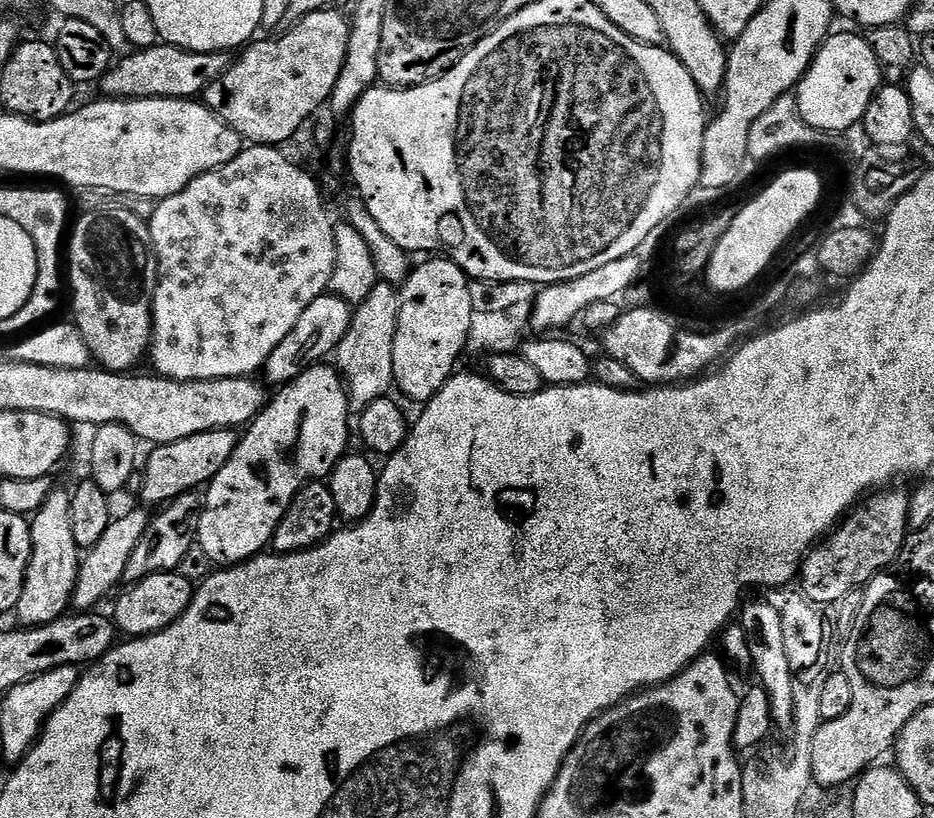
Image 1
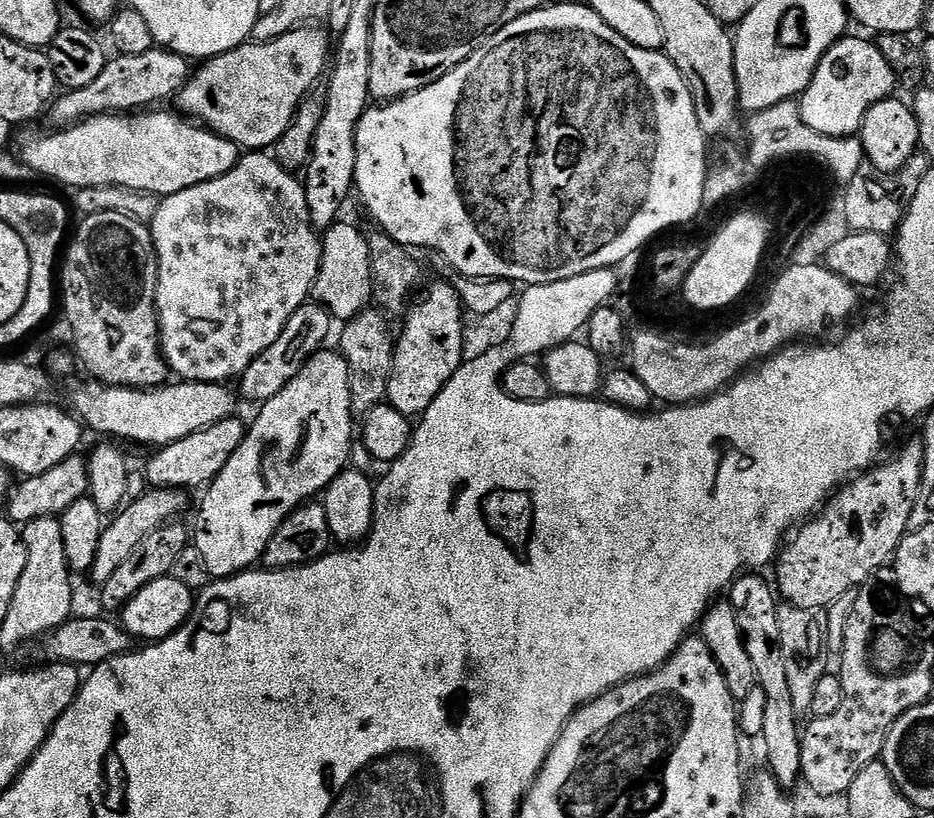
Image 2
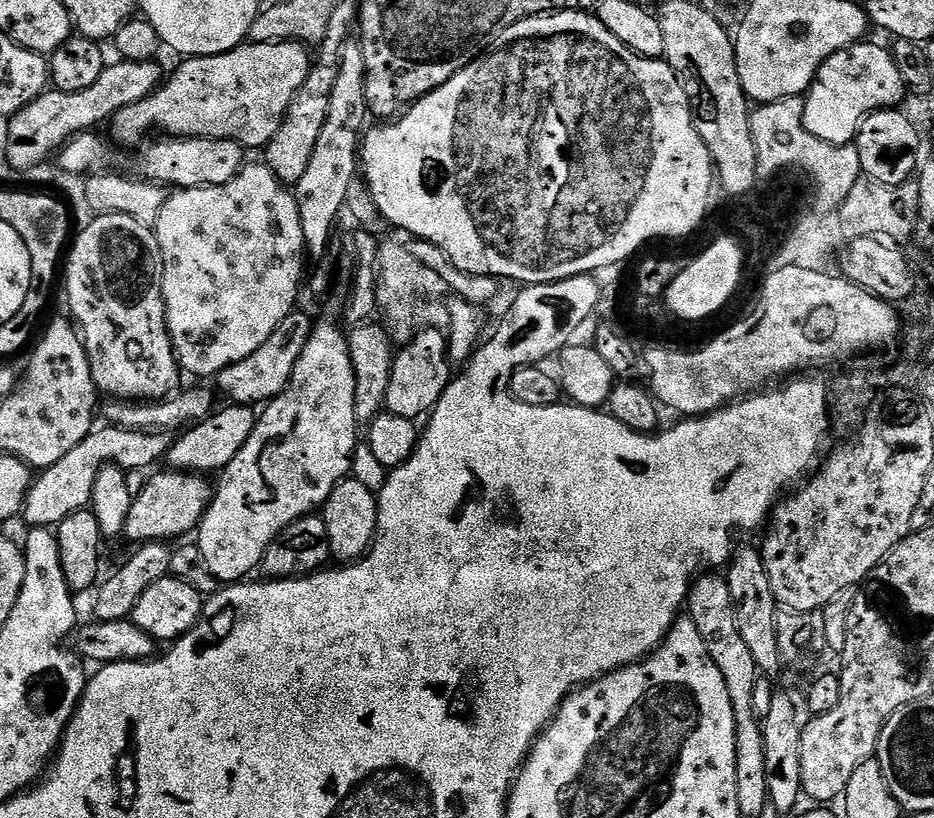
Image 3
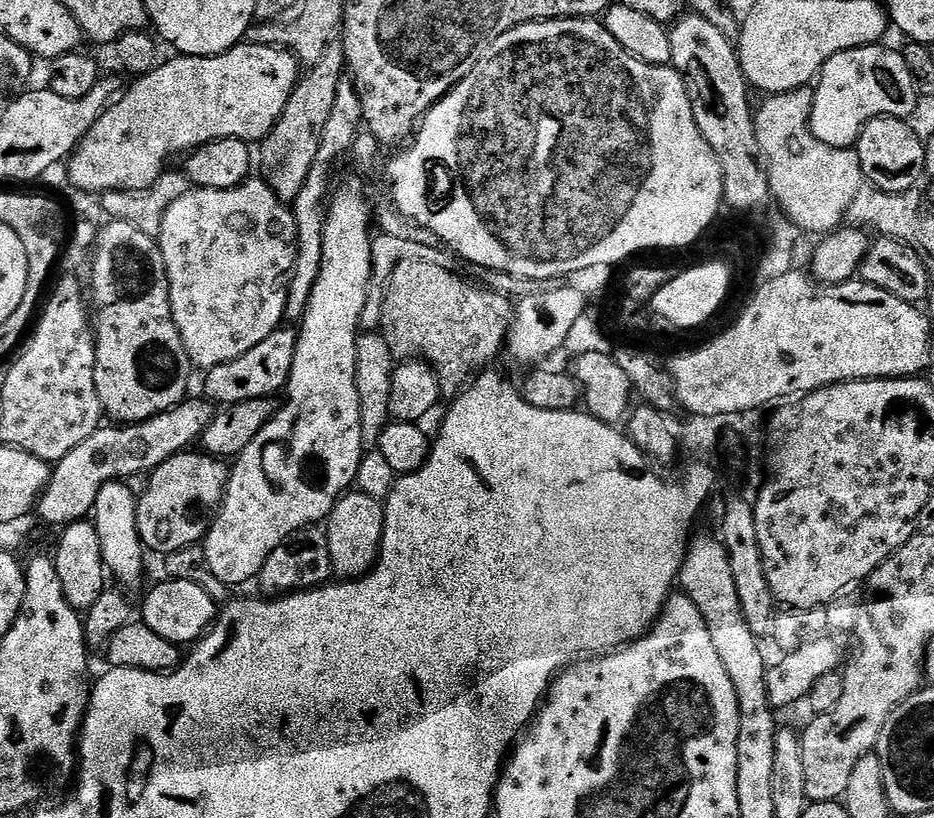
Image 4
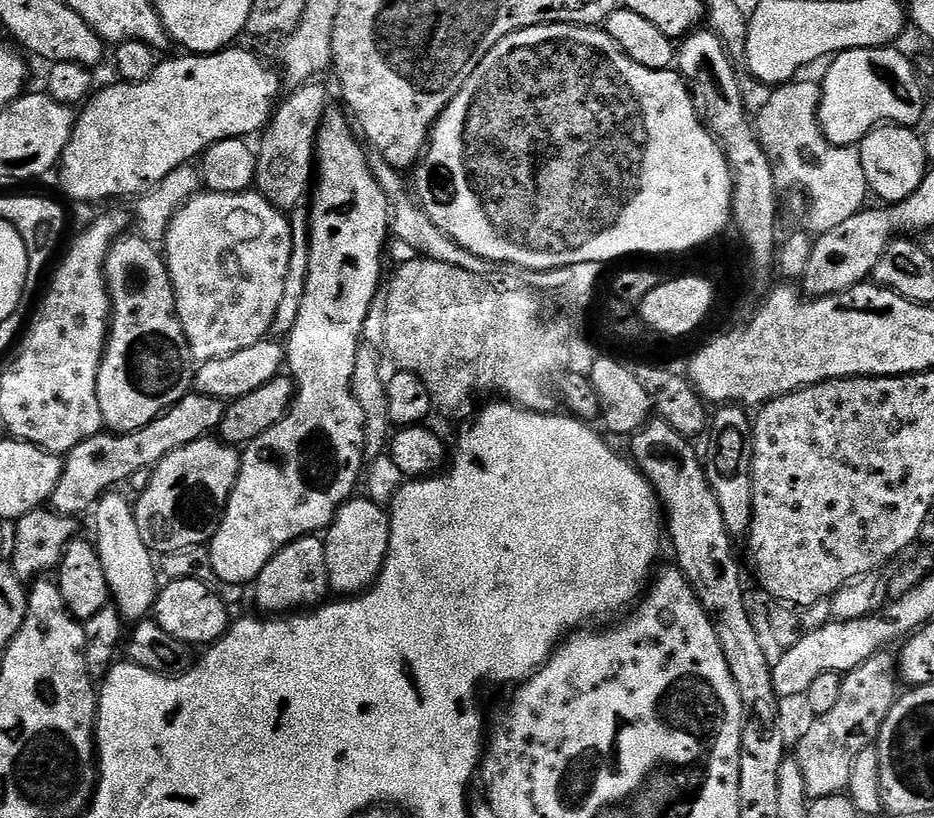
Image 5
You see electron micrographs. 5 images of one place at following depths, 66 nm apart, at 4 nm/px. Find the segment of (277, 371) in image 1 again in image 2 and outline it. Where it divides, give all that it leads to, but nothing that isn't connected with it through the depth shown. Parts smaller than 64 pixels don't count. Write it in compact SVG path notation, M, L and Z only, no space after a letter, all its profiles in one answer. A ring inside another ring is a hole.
M309 302L300 307L292 315L290 322L286 322L282 334L278 334L278 342L262 350L262 354L250 366L246 366L246 370L239 376L239 395L243 399L245 396L246 399L253 400L253 405L259 406L270 398L274 398L274 394L282 394L284 387L302 370L308 357L321 351L327 345L324 343L332 332L332 324L334 325L334 317L327 307L316 302Z

